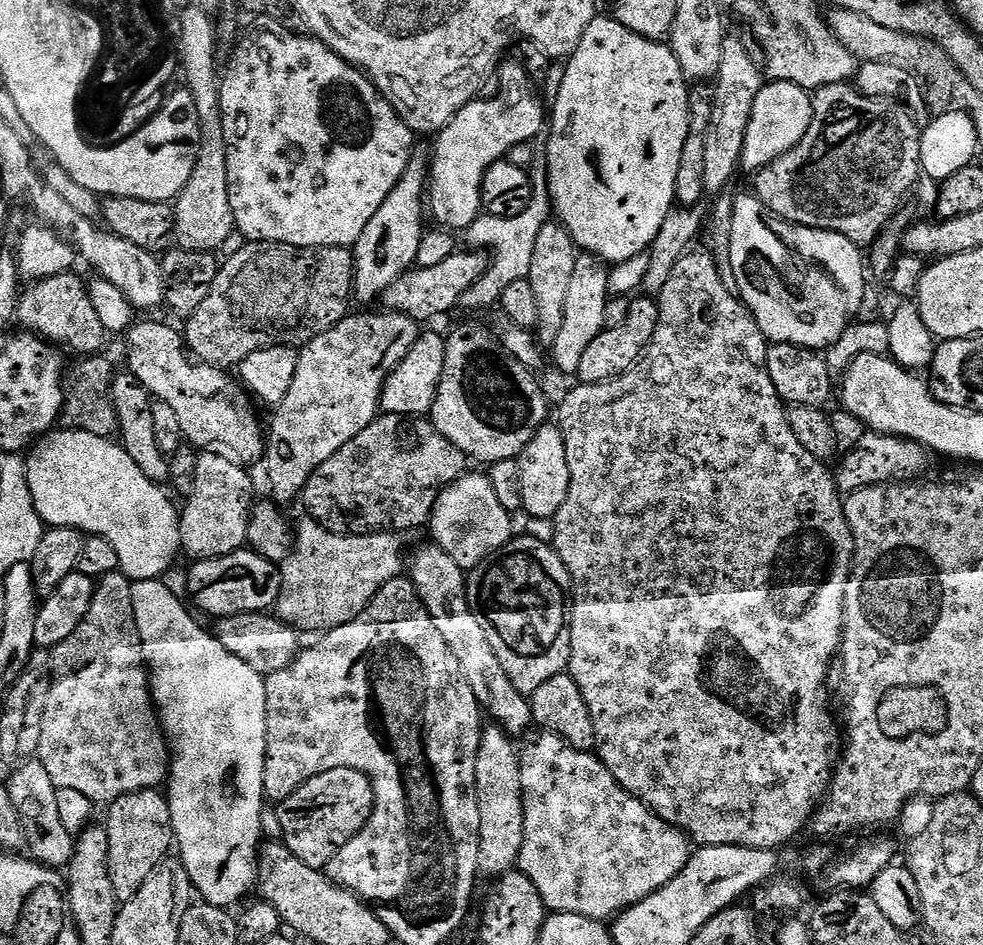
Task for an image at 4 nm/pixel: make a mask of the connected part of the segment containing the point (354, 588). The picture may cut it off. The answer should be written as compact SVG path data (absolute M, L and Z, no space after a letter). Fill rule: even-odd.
M304 518L301 524L294 532L294 543L292 546L292 553L290 558L282 565L281 572L281 594L276 600L276 606L274 609L275 615L284 620L288 624L291 624L293 628L299 630L301 633L307 634L307 632L316 632L315 634L323 634L329 632L331 628L337 628L338 626L346 626L346 622L354 622L354 618L358 618L358 614L362 614L362 610L366 610L366 606L373 598L378 594L378 590L382 590L382 586L386 586L386 582L397 579L405 571L406 568L406 556L400 553L400 540L401 537L395 532L374 532L371 536L339 536L334 534L330 530L323 528L318 521L311 518Z

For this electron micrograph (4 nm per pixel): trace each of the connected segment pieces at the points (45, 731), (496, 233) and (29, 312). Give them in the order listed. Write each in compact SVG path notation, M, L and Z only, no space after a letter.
M117 570L109 576L99 577L96 593L90 602L89 612L77 629L60 645L51 649L52 657L52 685L46 703L46 710L42 719L42 738L38 758L42 766L46 766L46 774L50 774L50 782L54 782L56 789L79 790L92 800L93 805L107 806L113 804L118 798L126 794L134 794L151 788L159 789L167 781L170 771L170 753L168 742L164 739L164 729L160 726L160 718L156 705L152 702L152 689L148 679L148 669L144 662L142 638L138 634L138 622L134 618L134 598L132 597L133 581L129 580L123 572Z
M536 137L531 142L533 161L528 168L531 178L530 204L515 218L494 218L488 213L483 213L466 230L466 236L471 247L489 252L489 266L478 282L462 294L459 307L466 310L480 310L497 305L501 294L511 283L527 279L530 264L533 262L534 245L542 226L549 223L552 211L551 200L548 192L548 144L543 137Z
M70 271L29 283L20 293L16 324L24 327L21 329L25 333L38 336L69 353L77 352L77 357L87 358L105 351L106 333L94 310L87 283L83 279L80 281L76 275L75 271Z

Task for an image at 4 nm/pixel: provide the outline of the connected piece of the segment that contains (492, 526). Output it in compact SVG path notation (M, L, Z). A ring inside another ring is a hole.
M471 472L459 476L440 491L430 521L431 539L465 570L477 568L489 554L498 551L514 536L513 517L502 510L487 475Z

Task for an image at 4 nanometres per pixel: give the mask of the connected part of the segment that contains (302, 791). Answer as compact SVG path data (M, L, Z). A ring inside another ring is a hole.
M335 768L310 778L290 798L279 801L280 829L284 835L282 843L306 866L327 869L328 863L366 826L374 810L376 799L372 780L366 774L349 768Z

